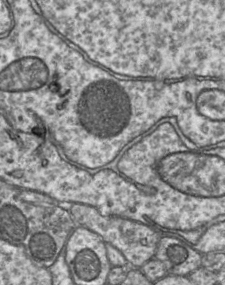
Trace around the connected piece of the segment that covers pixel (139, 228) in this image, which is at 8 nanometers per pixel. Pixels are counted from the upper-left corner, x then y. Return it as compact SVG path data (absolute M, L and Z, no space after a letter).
M69 203L67 206L76 225L88 228L98 234L105 243L118 249L127 260L128 268L140 269L155 257L161 236L151 227L134 220L103 215L96 208L87 204Z

